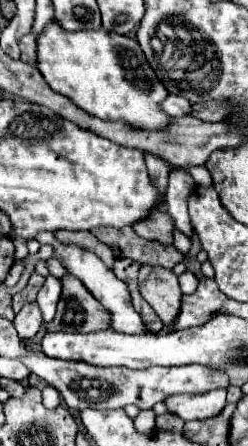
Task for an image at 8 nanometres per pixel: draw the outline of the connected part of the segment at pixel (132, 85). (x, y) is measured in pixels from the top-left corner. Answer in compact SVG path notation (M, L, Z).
M53 19L37 37L37 69L53 91L69 97L77 107L99 119L127 121L129 125L139 125L139 129L161 129L171 121L171 117L167 117L159 109L159 103L167 97L165 87L155 79L155 73L149 67L139 43L131 37L105 29L67 31Z

